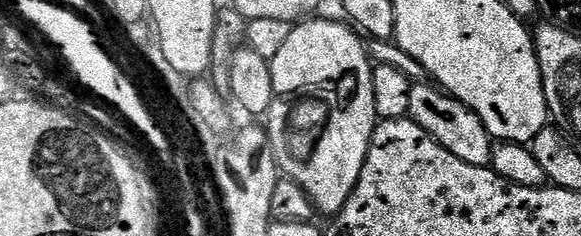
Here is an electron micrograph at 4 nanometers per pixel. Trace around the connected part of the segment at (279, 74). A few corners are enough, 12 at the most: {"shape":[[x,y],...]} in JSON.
{"shape":[[291,26],[268,61],[279,172],[333,217],[380,120],[353,26]]}

